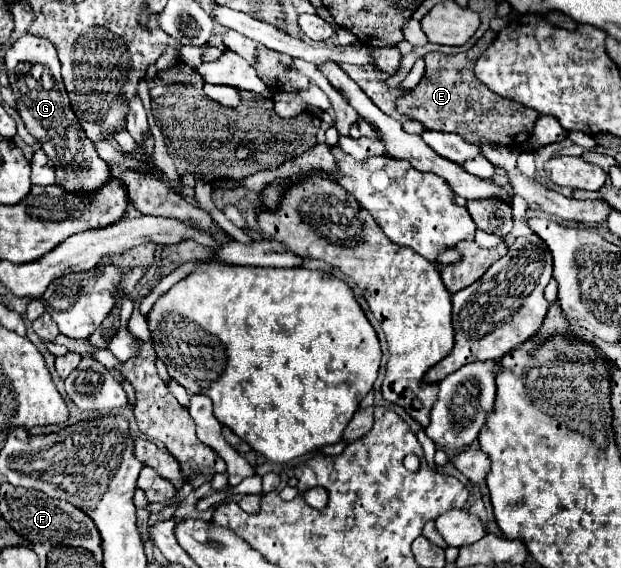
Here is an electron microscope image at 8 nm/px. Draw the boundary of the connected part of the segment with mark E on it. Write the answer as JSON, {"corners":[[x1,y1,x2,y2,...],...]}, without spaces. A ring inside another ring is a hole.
{"corners":[[479,43,469,51,457,55,427,53,425,55,427,69,423,73,421,83,413,87,407,95,397,99,397,111,401,115,407,115,409,119,421,121,423,125,427,125,427,129,453,131,471,143,489,141,489,143,511,145,511,147,523,145,531,137,539,113,511,99,499,97,487,85,477,81,473,73,475,59,479,57,477,49]]}

